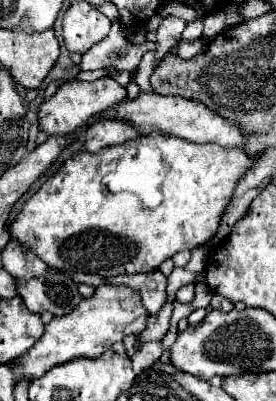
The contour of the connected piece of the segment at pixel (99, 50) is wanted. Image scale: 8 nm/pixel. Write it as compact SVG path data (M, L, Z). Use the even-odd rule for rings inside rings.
M115 20L113 26L111 26L111 32L107 34L107 38L103 38L99 44L95 44L93 48L89 48L83 54L79 68L81 70L99 70L103 66L113 64L117 70L135 72L137 66L139 66L141 56L147 50L155 50L155 44L143 42L143 44L135 46L135 44L127 42L119 20Z

